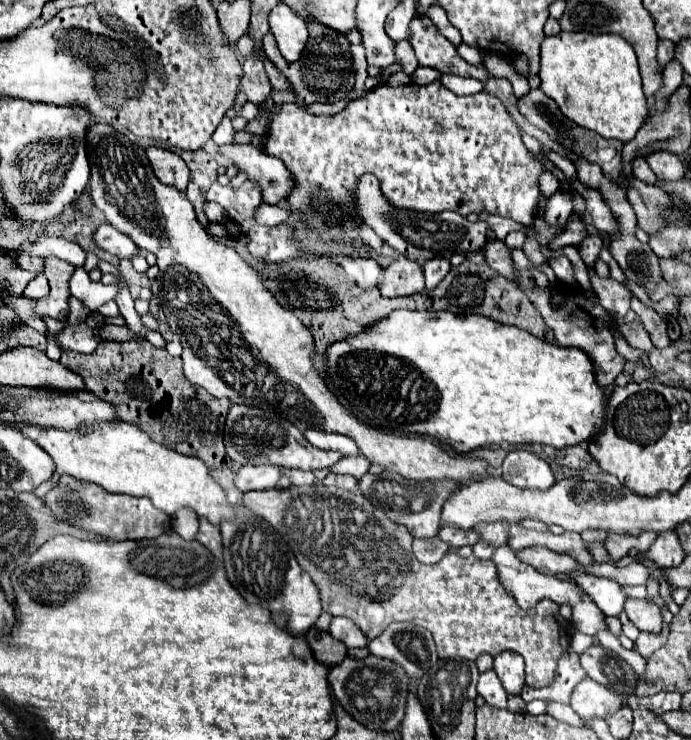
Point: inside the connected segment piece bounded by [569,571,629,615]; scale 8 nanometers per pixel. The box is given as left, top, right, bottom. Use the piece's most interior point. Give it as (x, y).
(607, 594)

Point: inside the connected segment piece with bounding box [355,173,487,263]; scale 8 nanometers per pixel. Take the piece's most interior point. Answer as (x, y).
(419, 236)

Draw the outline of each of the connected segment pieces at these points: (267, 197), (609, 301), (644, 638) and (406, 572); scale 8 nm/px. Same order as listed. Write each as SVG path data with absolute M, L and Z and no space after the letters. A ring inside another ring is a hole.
M221 145L221 155L229 157L239 171L245 171L247 177L261 185L263 201L277 205L289 197L295 187L293 175L287 171L281 159L267 155L255 145Z
M589 269L589 279L591 279L591 285L593 285L595 293L599 295L599 303L603 303L615 319L623 319L629 311L629 293L627 293L627 289L611 277L609 279L597 277L597 273L591 271L591 269Z
M663 627L661 637L659 637L659 635L651 635L651 633L647 633L647 631L641 631L641 633L639 633L639 639L635 641L637 651L639 651L643 657L649 657L649 655L655 651L655 645L663 645L665 635L667 635L667 627Z
M319 481L315 485L303 487L291 485L287 489L273 487L267 491L249 491L245 493L243 503L253 513L265 517L281 535L287 535L287 545L293 547L293 555L299 561L301 569L311 575L321 591L323 611L329 611L331 615L351 617L369 639L375 639L375 635L379 635L393 621L411 621L419 627L425 627L433 635L437 655L441 659L463 657L473 661L481 653L495 657L501 651L515 651L525 659L527 685L545 687L553 681L557 659L569 647L569 623L559 619L559 605L551 599L541 599L529 611L521 609L515 603L515 597L499 583L495 563L491 563L491 559L481 561L475 555L461 557L455 551L449 551L439 563L423 565L415 559L411 541L405 541L411 539L411 535L407 531L401 531L399 523L387 519L387 515L371 501L365 499L365 505L359 507L359 501L351 491L325 487ZM375 537L379 537L379 549L371 549L371 543L367 543Z

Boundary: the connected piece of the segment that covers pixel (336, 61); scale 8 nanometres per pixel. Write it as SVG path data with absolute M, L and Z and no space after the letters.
M315 21L309 23L309 41L307 41L307 47L305 47L299 61L287 63L281 57L277 43L275 43L271 33L267 33L263 37L263 51L273 61L273 65L291 81L295 95L299 99L303 99L307 105L311 105L311 103L333 103L335 99L343 99L355 85L355 73L353 73L353 61L351 61L347 37L341 35L339 31L333 31L333 29L319 25Z

